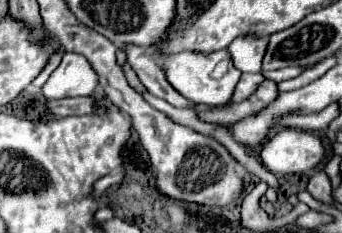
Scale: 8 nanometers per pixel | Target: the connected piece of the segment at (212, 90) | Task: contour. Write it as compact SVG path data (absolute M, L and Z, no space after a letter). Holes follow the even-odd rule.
M183 50L183 52L175 52L175 54L163 54L161 58L161 68L165 72L167 82L187 100L195 102L195 104L207 104L207 106L223 106L231 100L233 90L241 78L241 72L235 70L233 62L231 62L231 54L227 50L217 50L217 52L193 52L193 50ZM219 62L229 62L229 70L221 76L221 78L213 78L213 70L217 68Z

